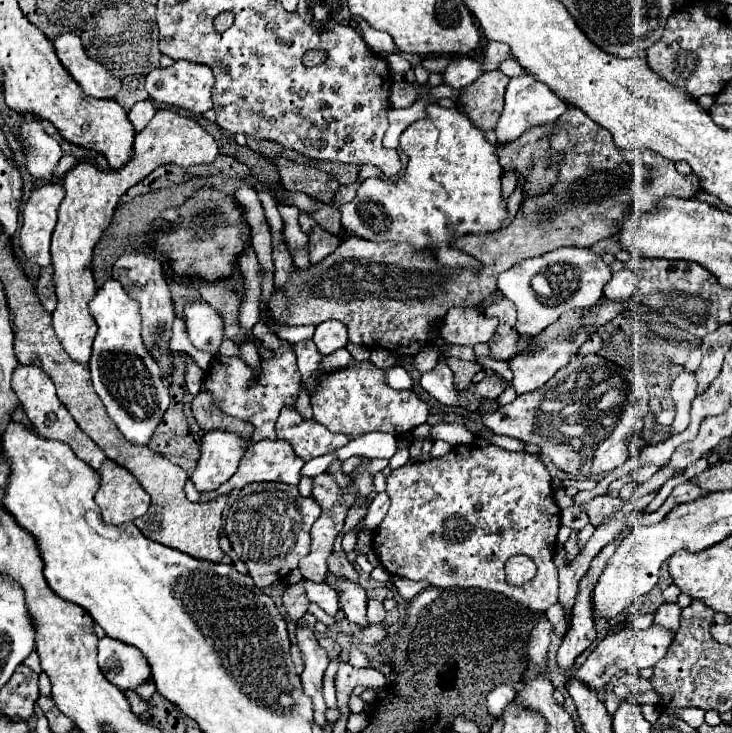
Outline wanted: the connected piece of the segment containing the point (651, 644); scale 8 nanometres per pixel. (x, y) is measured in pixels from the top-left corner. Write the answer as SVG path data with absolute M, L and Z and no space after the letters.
M650 626L648 630L644 632L636 632L634 628L624 628L620 630L618 634L610 634L606 636L594 650L592 654L586 658L586 662L576 670L572 672L570 678L586 684L588 688L600 692L604 690L606 684L610 684L610 680L616 676L616 672L620 670L632 670L632 668L650 668L654 666L666 652L668 644L674 640L674 634L668 632L666 628L662 626Z

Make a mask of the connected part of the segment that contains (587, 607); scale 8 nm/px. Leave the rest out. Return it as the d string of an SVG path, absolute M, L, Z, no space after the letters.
M608 544L600 550L600 554L592 560L590 570L580 580L578 596L572 608L572 622L562 638L562 644L558 648L558 666L562 670L570 670L574 660L594 642L596 628L594 628L594 616L592 616L592 588L596 580L600 578L600 572L604 570L610 556L616 552L616 544Z

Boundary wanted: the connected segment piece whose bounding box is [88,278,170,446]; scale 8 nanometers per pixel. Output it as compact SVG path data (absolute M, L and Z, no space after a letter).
M108 280L94 296L94 300L90 302L90 312L98 324L98 334L94 338L92 344L92 356L90 356L90 372L92 372L92 382L94 382L94 390L96 394L102 398L108 416L116 422L118 430L126 436L126 440L130 440L136 446L146 446L150 442L150 436L154 434L156 426L160 424L168 404L170 404L170 392L168 388L162 384L160 372L158 372L158 364L152 360L152 356L146 352L142 338L140 338L140 306L136 304L136 300L128 298L128 294L124 292L124 288L120 286L118 280Z

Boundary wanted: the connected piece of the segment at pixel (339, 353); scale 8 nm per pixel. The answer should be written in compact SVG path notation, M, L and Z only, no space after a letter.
M340 348L328 356L324 356L324 364L322 364L322 370L324 372L330 372L330 370L336 370L336 368L344 368L352 362L354 358L350 356L350 352L346 348Z

